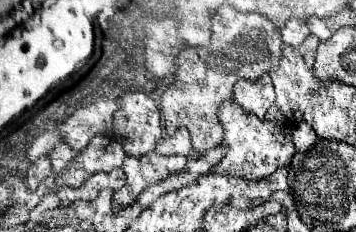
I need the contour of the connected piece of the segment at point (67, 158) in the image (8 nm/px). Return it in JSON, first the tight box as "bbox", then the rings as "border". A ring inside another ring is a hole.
{"bbox":[47,143,77,173],"border":[[[59,143],[53,151],[49,151],[47,155],[51,159],[51,165],[53,165],[53,173],[57,171],[63,171],[75,157],[77,157],[77,151],[73,151],[69,145],[65,143]]]}

